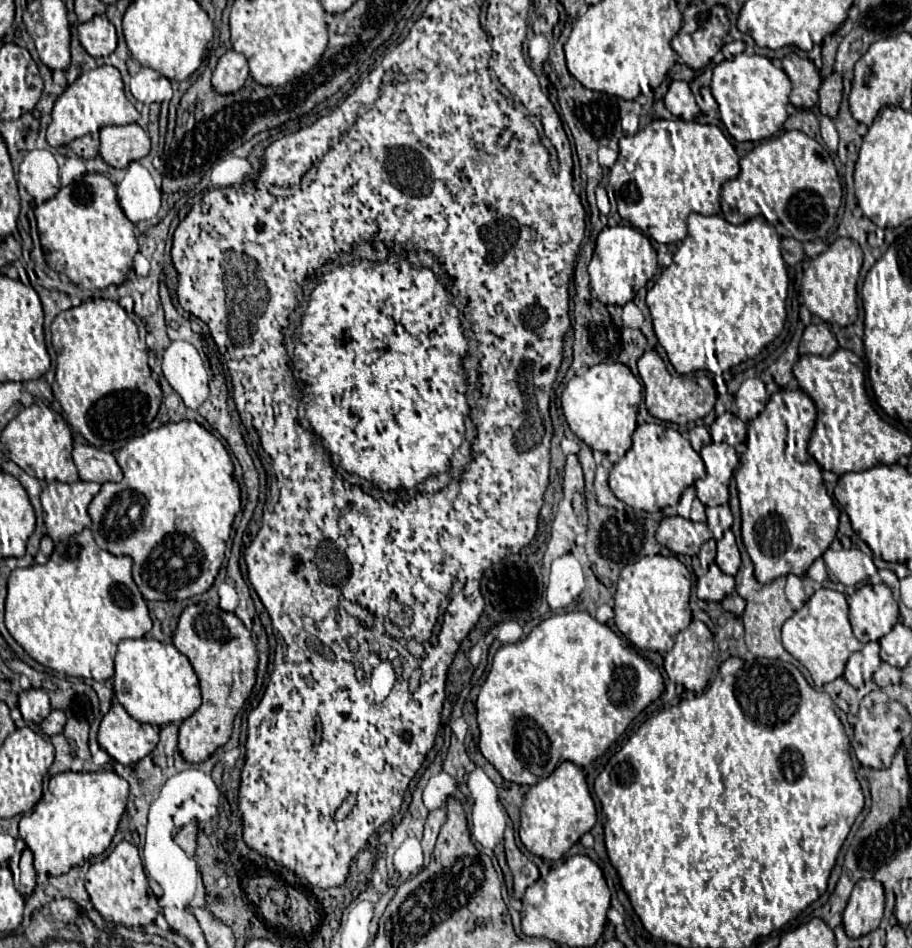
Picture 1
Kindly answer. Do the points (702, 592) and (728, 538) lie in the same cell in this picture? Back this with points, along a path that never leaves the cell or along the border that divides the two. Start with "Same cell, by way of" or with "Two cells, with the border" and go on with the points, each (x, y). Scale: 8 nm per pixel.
Two cells, with the border (716, 562), (716, 564), (719, 566), (719, 569), (721, 569), (723, 573), (734, 576)

